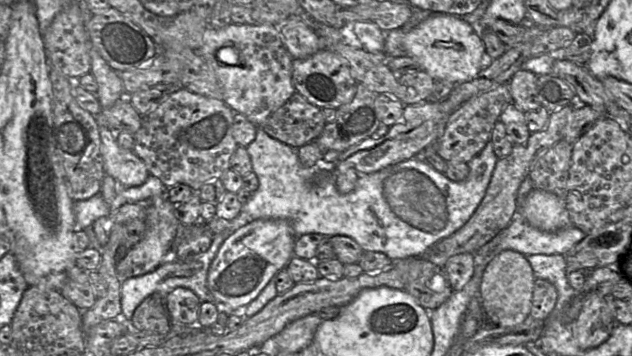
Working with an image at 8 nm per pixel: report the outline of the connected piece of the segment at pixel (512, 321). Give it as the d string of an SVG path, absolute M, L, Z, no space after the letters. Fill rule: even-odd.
M504 250L496 254L485 268L480 287L486 319L496 327L510 328L523 323L532 307L535 276L525 255Z

